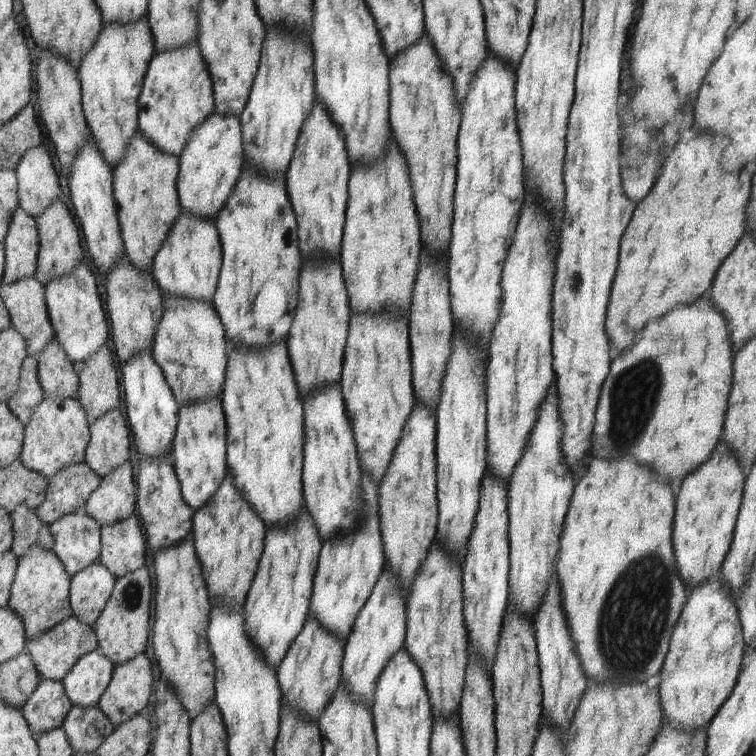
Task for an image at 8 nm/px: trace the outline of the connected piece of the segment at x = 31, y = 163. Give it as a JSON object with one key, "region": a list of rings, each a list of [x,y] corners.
{"region":[[[45,146],[29,149],[17,170],[20,206],[31,216],[41,216],[61,196],[59,176]]]}

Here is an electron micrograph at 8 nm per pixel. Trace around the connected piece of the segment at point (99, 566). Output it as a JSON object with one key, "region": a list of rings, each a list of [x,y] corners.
{"region":[[[99,560],[72,577],[70,603],[73,616],[94,627],[118,578]]]}

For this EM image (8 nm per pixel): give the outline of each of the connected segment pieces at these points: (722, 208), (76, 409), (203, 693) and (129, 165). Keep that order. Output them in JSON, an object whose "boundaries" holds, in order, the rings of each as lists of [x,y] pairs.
{"boundaries":[[[[699,134],[687,144],[677,144],[663,164],[663,172],[659,174],[659,182],[655,182],[655,190],[651,190],[651,194],[637,206],[635,218],[627,228],[627,238],[623,238],[619,274],[615,278],[615,290],[611,292],[606,318],[610,346],[620,351],[619,354],[630,350],[647,322],[661,318],[675,306],[691,304],[703,296],[703,292],[711,286],[715,270],[745,232],[743,208],[749,198],[749,184],[739,180],[739,172],[725,176],[721,174],[717,162],[725,144],[725,140],[707,134]]],[[[49,397],[38,406],[31,422],[25,427],[21,462],[31,470],[39,471],[48,479],[71,465],[86,462],[86,450],[90,445],[89,415],[79,398]]],[[[194,535],[187,537],[179,545],[155,553],[152,563],[155,565],[156,576],[156,597],[155,597],[155,624],[152,637],[152,647],[154,650],[154,660],[157,662],[160,670],[160,674],[164,678],[166,685],[172,687],[178,697],[182,699],[182,705],[186,708],[187,714],[190,716],[191,722],[195,720],[203,711],[206,711],[208,707],[212,705],[216,697],[216,662],[213,651],[211,650],[211,643],[208,639],[208,628],[210,623],[210,614],[212,613],[212,604],[210,603],[209,587],[206,585],[205,572],[202,570],[202,564],[198,559],[198,552],[194,545]]],[[[140,130],[129,145],[124,161],[114,170],[114,197],[118,202],[118,217],[126,246],[126,257],[140,270],[152,270],[154,258],[163,248],[170,230],[183,214],[178,193],[180,157],[170,155],[156,147]]]]}

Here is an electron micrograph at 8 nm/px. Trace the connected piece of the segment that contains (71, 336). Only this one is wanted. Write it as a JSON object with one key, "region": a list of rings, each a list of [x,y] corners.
{"region":[[[80,263],[71,275],[54,279],[45,286],[46,301],[57,340],[73,362],[85,363],[89,357],[107,344],[109,338],[109,322],[107,322],[105,306],[99,296],[97,276],[87,264]]]}

